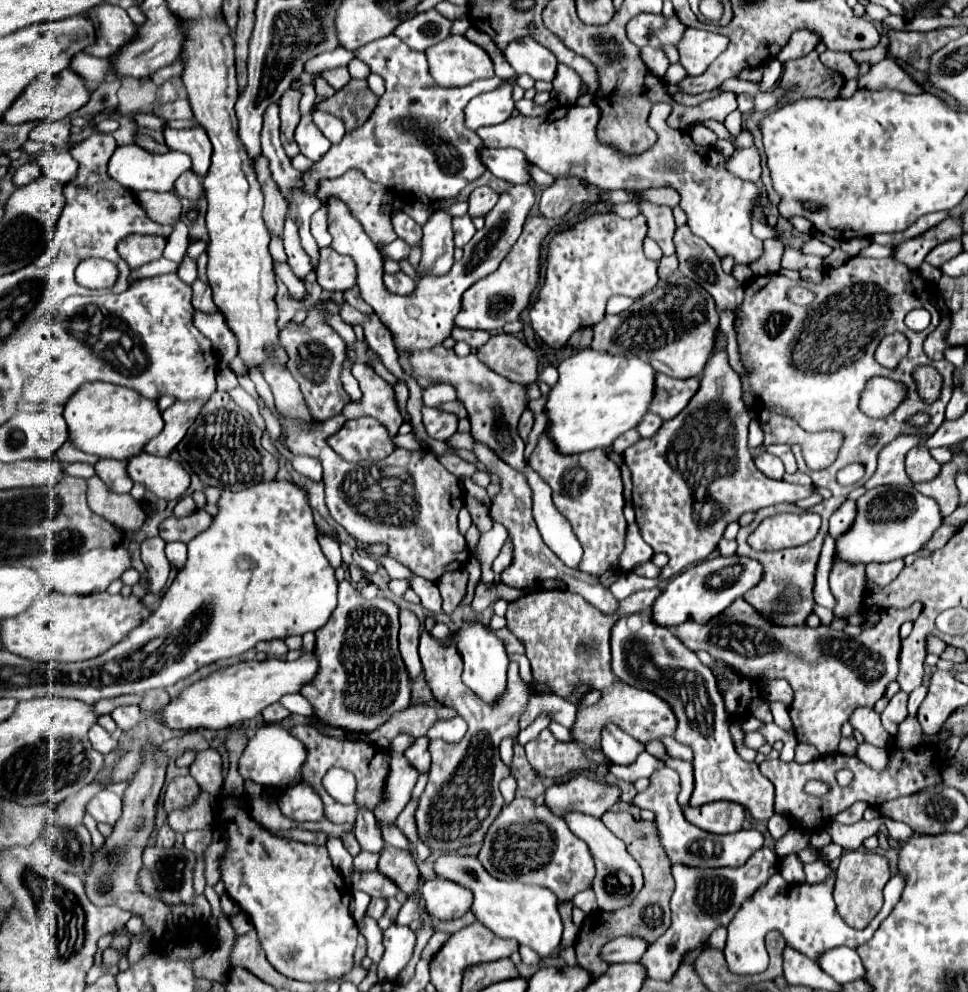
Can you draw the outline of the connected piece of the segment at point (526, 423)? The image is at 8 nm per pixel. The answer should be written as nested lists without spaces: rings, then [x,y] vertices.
[[[526,408],[526,410],[522,412],[522,416],[520,416],[520,422],[518,422],[518,434],[520,434],[520,438],[522,438],[524,442],[528,440],[528,434],[530,434],[530,430],[532,430],[532,424],[534,424],[532,412]]]

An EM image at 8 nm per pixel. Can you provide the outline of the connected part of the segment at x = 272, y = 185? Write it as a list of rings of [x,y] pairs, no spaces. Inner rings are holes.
[[[260,156],[260,160],[256,160],[254,164],[258,182],[262,186],[262,194],[264,194],[264,210],[262,210],[262,218],[266,222],[268,234],[270,236],[278,236],[282,238],[282,230],[284,230],[284,222],[286,222],[286,200],[282,198],[282,194],[278,192],[276,182],[270,176],[270,168],[268,168],[268,160],[264,156]]]

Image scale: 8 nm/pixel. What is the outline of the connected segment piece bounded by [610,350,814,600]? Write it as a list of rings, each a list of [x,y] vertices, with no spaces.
[[[720,350],[706,362],[700,388],[692,396],[688,406],[676,418],[664,422],[652,438],[642,438],[624,452],[624,462],[630,468],[634,482],[632,500],[640,534],[654,548],[654,552],[666,552],[670,562],[662,568],[662,576],[656,579],[638,576],[633,571],[620,574],[620,578],[610,586],[614,598],[622,600],[636,590],[654,588],[658,584],[664,584],[672,576],[680,574],[684,568],[696,562],[704,562],[706,556],[710,556],[716,550],[716,544],[722,538],[726,526],[738,520],[742,514],[756,512],[758,508],[772,506],[778,502],[798,502],[814,494],[814,486],[798,486],[788,484],[784,480],[772,480],[754,466],[754,460],[746,444],[748,424],[750,414],[742,400],[740,376],[730,368],[726,350]]]

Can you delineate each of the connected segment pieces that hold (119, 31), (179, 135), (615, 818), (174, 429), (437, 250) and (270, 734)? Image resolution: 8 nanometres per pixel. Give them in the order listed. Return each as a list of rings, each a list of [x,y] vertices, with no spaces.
[[[102,2],[94,6],[86,16],[96,24],[96,40],[84,50],[90,56],[108,58],[116,54],[116,50],[120,50],[120,46],[124,46],[124,42],[128,42],[136,32],[136,26],[120,6]]]
[[[202,126],[188,128],[188,130],[164,130],[164,140],[170,150],[184,152],[192,158],[192,170],[204,178],[210,168],[210,156],[212,156],[212,144],[208,140],[208,134]]]
[[[606,812],[602,816],[602,822],[626,844],[632,858],[640,864],[640,868],[644,872],[644,888],[642,888],[640,896],[636,896],[636,900],[628,908],[622,908],[620,912],[596,910],[586,916],[586,920],[580,928],[578,940],[576,940],[576,956],[578,956],[578,964],[584,970],[592,972],[592,976],[602,974],[602,962],[598,958],[598,950],[608,940],[612,940],[616,936],[640,936],[648,944],[652,944],[668,930],[668,926],[670,926],[670,898],[674,892],[674,878],[670,874],[670,860],[664,854],[664,848],[660,844],[660,834],[656,832],[654,822],[634,818],[630,812]]]
[[[174,402],[168,410],[162,412],[164,428],[162,428],[160,436],[154,436],[144,446],[144,452],[154,454],[154,456],[168,456],[176,448],[176,444],[184,438],[186,430],[192,426],[192,422],[200,414],[202,406],[204,404],[180,404],[180,402]]]
[[[434,212],[424,226],[422,260],[416,276],[444,276],[454,264],[452,244],[452,218],[446,212]]]
[[[264,726],[258,728],[254,738],[248,740],[240,760],[238,760],[238,774],[244,780],[252,780],[264,788],[284,788],[288,784],[298,784],[300,764],[304,764],[304,744],[290,736],[288,730],[280,726]]]

